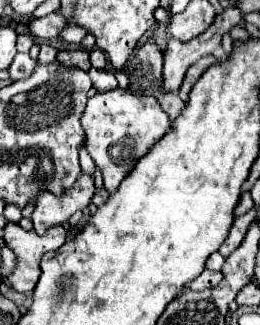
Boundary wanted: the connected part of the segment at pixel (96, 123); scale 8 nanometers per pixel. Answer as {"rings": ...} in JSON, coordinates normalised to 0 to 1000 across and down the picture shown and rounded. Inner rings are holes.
{"rings":[[[435,274],[412,286],[365,286],[342,298],[335,329],[312,360],[312,385],[335,415],[335,465],[396,532],[396,569],[419,594],[435,594],[458,563],[504,532],[519,502],[581,465],[581,452],[627,428],[627,415],[658,397],[658,372],[642,348],[612,329],[588,292],[527,298],[481,274]]]}

